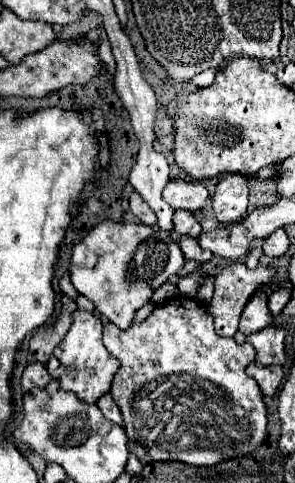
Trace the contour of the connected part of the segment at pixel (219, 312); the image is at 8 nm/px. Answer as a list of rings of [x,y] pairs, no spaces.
[[[234,262],[234,264],[228,264],[216,278],[214,278],[214,296],[208,304],[208,312],[212,312],[212,318],[214,318],[214,326],[216,326],[216,332],[220,336],[234,336],[236,330],[238,330],[238,318],[242,314],[242,308],[244,304],[248,302],[248,298],[258,290],[258,288],[264,288],[272,278],[274,278],[276,270],[274,268],[246,268],[244,264],[240,262]]]

